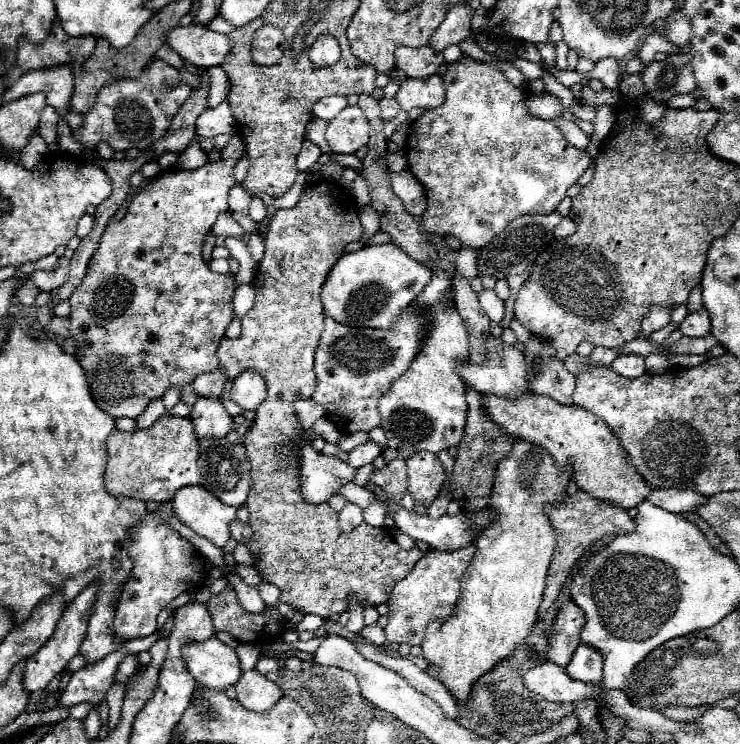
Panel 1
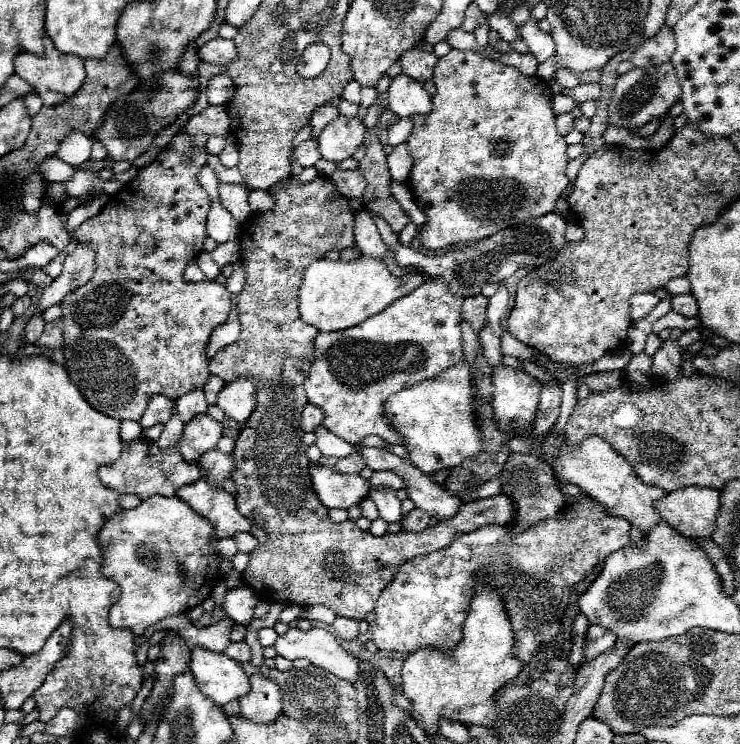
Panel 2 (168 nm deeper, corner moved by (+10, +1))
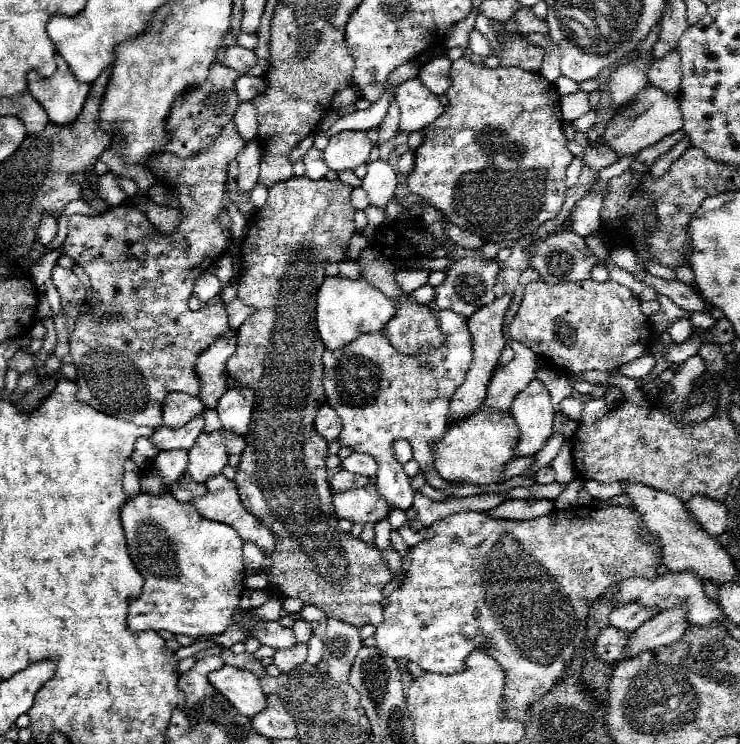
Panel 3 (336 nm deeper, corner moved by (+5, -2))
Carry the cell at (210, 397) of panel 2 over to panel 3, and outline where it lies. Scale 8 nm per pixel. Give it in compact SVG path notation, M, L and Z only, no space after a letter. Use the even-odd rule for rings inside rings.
M229 328L219 340L215 340L197 360L195 370L201 380L201 394L205 408L215 408L223 392L227 392L227 374L225 362L237 348L237 330Z

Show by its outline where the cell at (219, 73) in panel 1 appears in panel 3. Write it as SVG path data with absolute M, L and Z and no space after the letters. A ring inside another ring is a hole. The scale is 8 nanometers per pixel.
M245 74L245 76L239 76L239 80L235 80L235 92L241 102L253 100L263 90L265 90L265 80L261 76L247 76Z

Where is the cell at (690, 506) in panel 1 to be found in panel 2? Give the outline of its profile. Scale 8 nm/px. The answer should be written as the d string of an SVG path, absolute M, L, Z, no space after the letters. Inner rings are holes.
M684 487L658 501L658 511L680 535L698 541L710 537L720 509L720 491L710 487Z

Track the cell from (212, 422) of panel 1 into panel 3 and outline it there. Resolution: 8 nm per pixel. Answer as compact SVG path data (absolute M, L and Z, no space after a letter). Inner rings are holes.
M201 432L195 446L189 450L187 472L195 482L205 482L227 464L225 438L221 432Z

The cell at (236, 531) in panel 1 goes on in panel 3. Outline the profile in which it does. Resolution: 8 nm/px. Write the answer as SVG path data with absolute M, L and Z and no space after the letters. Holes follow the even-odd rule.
M245 542L245 546L243 546L243 560L245 560L245 570L247 570L249 574L255 574L255 572L261 570L263 558L265 558L263 552L257 552L255 544Z

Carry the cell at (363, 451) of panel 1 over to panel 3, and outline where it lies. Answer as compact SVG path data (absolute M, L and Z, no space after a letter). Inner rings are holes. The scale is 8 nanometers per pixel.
M339 470L333 474L331 478L331 488L335 492L343 492L343 490L349 490L349 488L359 488L359 486L365 486L369 484L369 478L367 476L355 476L353 472L347 472L347 470Z

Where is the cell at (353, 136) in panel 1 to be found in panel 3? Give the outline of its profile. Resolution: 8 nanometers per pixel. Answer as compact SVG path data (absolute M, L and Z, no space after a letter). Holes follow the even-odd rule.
M343 130L331 136L327 148L323 150L323 158L331 170L339 172L365 164L371 148L373 142L367 138L365 130Z

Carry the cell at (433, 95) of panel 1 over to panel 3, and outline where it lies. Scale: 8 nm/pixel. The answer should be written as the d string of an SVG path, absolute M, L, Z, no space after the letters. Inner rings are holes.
M417 78L407 80L397 88L395 100L401 110L399 130L403 132L423 130L443 114L443 106L437 96L433 96Z

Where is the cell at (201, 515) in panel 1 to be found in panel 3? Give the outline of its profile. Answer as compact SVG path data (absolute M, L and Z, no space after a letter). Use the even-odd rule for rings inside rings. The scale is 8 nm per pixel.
M219 474L207 480L205 484L207 484L207 494L201 496L199 500L193 500L197 512L207 520L229 524L231 528L237 530L237 534L243 540L251 540L265 554L271 554L275 550L275 536L243 508L235 482Z

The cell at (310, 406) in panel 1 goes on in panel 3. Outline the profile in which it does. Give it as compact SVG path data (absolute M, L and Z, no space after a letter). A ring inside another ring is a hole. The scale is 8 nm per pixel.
M323 404L319 410L317 410L317 416L315 416L315 430L319 436L323 436L327 442L333 442L339 432L341 432L341 420L339 416L335 414L333 408L329 408L327 404Z

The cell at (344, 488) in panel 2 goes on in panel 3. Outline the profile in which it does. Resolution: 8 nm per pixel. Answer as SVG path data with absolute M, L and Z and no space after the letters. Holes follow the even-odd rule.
M375 484L351 488L347 492L333 492L331 500L339 518L349 518L351 522L361 524L383 520L391 510L391 506L379 496Z

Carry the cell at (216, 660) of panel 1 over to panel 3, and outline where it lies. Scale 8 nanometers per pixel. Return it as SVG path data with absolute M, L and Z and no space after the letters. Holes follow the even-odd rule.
M223 666L209 674L211 686L221 692L243 716L255 716L267 704L267 696L259 686L259 678L235 666Z

